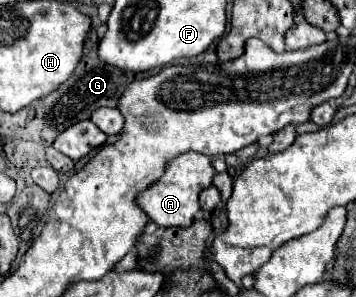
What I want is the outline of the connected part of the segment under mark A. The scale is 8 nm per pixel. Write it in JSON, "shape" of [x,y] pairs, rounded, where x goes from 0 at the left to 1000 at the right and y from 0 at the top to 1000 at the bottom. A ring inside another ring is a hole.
{"shape":[[[511,515],[466,549],[466,569],[444,609],[421,623],[421,636],[404,650],[388,650],[382,690],[416,724],[421,744],[433,744],[444,764],[528,764],[545,744],[545,724],[562,710],[556,657],[567,636],[596,623],[601,596],[596,535],[562,515]]]}

